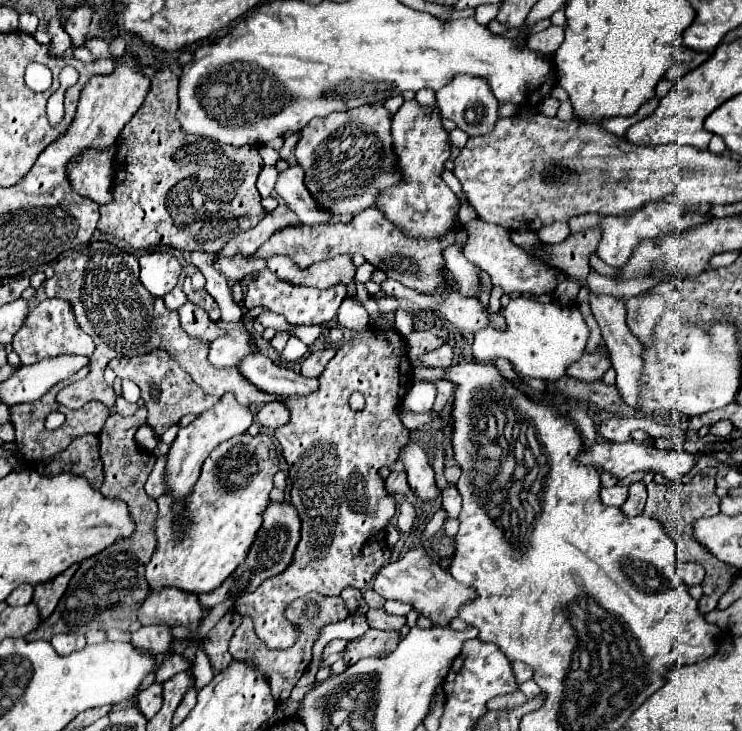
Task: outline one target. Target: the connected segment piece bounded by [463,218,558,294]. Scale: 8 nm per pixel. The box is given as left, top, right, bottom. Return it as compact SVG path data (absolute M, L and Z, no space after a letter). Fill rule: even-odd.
M480 218L463 225L468 235L464 256L483 271L487 272L494 286L500 286L504 292L528 292L528 294L550 294L556 288L554 276L558 270L544 270L540 262L532 256L524 254L516 244L510 240L509 231L502 226L487 223Z

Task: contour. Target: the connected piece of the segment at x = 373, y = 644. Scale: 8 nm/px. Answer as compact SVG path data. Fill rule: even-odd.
M370 628L366 634L346 644L344 662L352 666L360 658L376 656L380 652L392 652L396 650L396 646L398 646L398 632L382 632L382 630Z

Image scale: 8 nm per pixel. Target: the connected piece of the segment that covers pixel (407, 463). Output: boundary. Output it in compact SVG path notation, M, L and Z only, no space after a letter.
M408 442L402 452L404 470L408 474L408 486L422 502L434 502L440 496L440 488L436 486L434 470L428 464L428 454L418 442Z

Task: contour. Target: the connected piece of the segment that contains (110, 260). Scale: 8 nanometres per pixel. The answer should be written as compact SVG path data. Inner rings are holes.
M94 242L84 250L70 250L60 258L54 266L54 276L44 282L44 290L48 298L62 298L70 302L74 310L74 318L78 326L94 338L96 350L90 358L90 374L82 382L74 382L62 388L56 394L56 402L66 408L82 408L92 400L104 402L108 408L114 406L116 394L112 386L104 382L104 368L112 358L124 356L140 356L154 348L166 350L190 376L192 380L208 394L224 396L234 394L236 402L242 406L250 404L268 404L268 402L284 402L286 396L274 396L258 390L252 382L248 382L238 368L216 368L208 362L208 342L190 338L178 320L176 310L168 310L164 300L152 298L138 280L138 260L132 254L118 250L108 242Z

